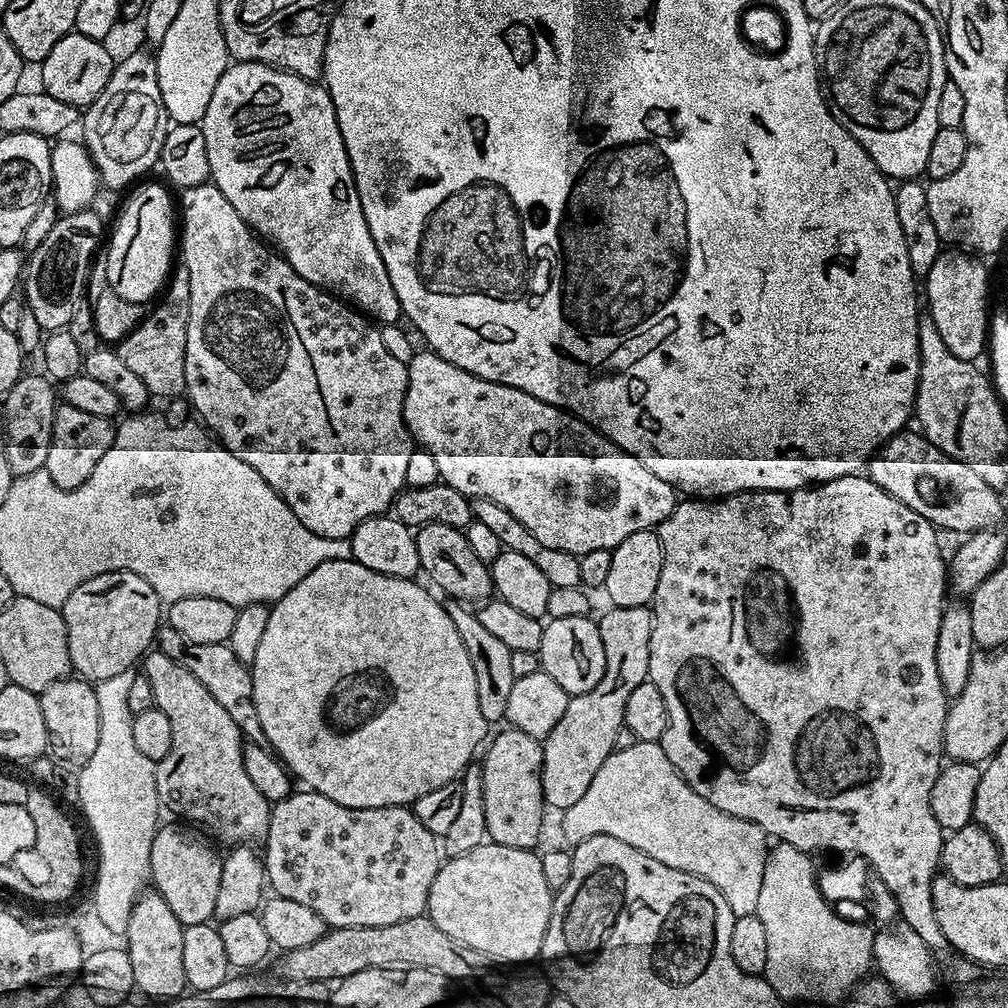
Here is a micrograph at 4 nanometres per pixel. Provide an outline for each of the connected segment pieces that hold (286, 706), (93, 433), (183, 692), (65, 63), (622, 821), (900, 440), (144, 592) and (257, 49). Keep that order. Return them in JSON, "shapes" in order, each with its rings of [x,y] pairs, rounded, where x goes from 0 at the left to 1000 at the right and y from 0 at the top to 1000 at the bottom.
{"shapes":[[[[350,555],[319,558],[319,562],[308,565],[308,569],[304,569],[304,573],[300,573],[300,577],[296,577],[296,581],[289,583],[281,593],[269,600],[268,613],[264,617],[264,626],[260,628],[260,637],[256,641],[256,649],[252,649],[252,657],[248,661],[250,680],[252,681],[252,700],[256,700],[256,713],[260,716],[260,724],[264,724],[266,742],[278,751],[282,761],[297,777],[298,774],[302,777],[299,779],[303,783],[315,788],[323,788],[323,792],[331,792],[331,796],[335,796],[339,800],[347,800],[348,802],[382,802],[392,798],[408,800],[412,798],[415,792],[419,792],[419,788],[427,788],[427,784],[435,784],[435,780],[442,780],[442,776],[453,773],[460,763],[469,757],[468,749],[471,748],[472,741],[474,741],[474,746],[485,729],[485,715],[480,714],[478,704],[474,704],[474,677],[470,677],[470,661],[466,658],[466,649],[462,649],[462,641],[458,641],[458,632],[450,622],[450,617],[446,617],[446,609],[442,609],[439,598],[436,594],[433,596],[419,580],[413,578],[412,574],[400,575],[383,569],[375,569],[375,565],[367,565],[367,562],[359,562]]],[[[61,400],[54,411],[54,427],[50,435],[50,450],[46,450],[44,465],[54,474],[54,482],[63,488],[81,482],[89,470],[93,470],[93,462],[109,446],[115,434],[112,418],[105,413],[89,411],[86,407],[77,407],[77,403]]],[[[151,645],[142,652],[142,670],[149,673],[149,682],[153,684],[153,696],[165,712],[169,712],[169,724],[173,733],[169,736],[169,748],[161,752],[155,758],[155,779],[157,780],[157,792],[164,803],[172,806],[172,811],[186,815],[196,822],[201,823],[211,834],[233,839],[236,837],[253,838],[261,834],[266,827],[266,816],[270,803],[268,795],[260,792],[260,787],[248,776],[244,768],[244,760],[240,758],[240,744],[243,735],[240,733],[236,720],[220,700],[185,665],[185,661],[175,659],[173,653],[169,653],[164,647]]],[[[74,30],[63,36],[39,64],[40,79],[44,82],[41,83],[43,90],[74,107],[86,108],[97,97],[97,93],[105,89],[105,81],[109,81],[113,59],[107,53],[107,46],[102,40],[85,38]]],[[[623,736],[623,739],[612,741],[602,752],[601,756],[597,756],[597,760],[593,764],[593,768],[589,768],[589,772],[585,775],[585,781],[581,784],[581,788],[577,788],[577,792],[573,792],[573,796],[569,796],[569,800],[559,803],[560,810],[560,829],[564,833],[564,838],[570,839],[575,837],[581,831],[589,831],[590,829],[604,829],[605,831],[613,831],[617,835],[629,839],[633,843],[637,843],[637,847],[645,847],[645,851],[650,851],[653,855],[658,855],[661,859],[669,859],[669,863],[677,863],[688,867],[692,871],[696,871],[700,875],[704,875],[704,879],[708,879],[712,883],[712,887],[716,887],[716,891],[720,891],[720,895],[724,899],[724,903],[732,909],[749,909],[752,903],[752,887],[756,883],[756,863],[760,863],[760,851],[764,844],[764,831],[756,824],[748,815],[740,815],[736,812],[728,812],[724,808],[720,808],[716,804],[712,804],[712,800],[704,800],[704,796],[700,796],[700,792],[696,792],[692,787],[681,777],[673,768],[673,764],[665,756],[665,752],[661,752],[661,748],[657,744],[657,740],[653,736]]],[[[898,427],[884,433],[880,440],[861,457],[859,471],[875,482],[879,490],[903,502],[907,510],[915,510],[915,514],[929,521],[930,525],[963,530],[995,521],[993,489],[982,483],[966,466],[962,466],[958,458],[942,454],[912,428]]],[[[132,567],[97,569],[97,573],[81,577],[65,593],[62,606],[71,667],[88,677],[135,663],[161,622],[161,597],[153,589],[153,581]]],[[[302,8],[299,12],[294,12],[291,14],[287,20],[278,20],[275,19],[273,22],[270,20],[261,20],[260,22],[256,22],[255,24],[239,24],[235,23],[233,25],[234,29],[227,31],[225,33],[224,39],[226,41],[226,55],[229,57],[231,61],[237,62],[240,60],[251,60],[252,62],[260,62],[261,63],[270,63],[273,67],[282,67],[285,71],[291,71],[292,73],[296,73],[300,77],[304,77],[305,79],[313,81],[318,78],[321,74],[321,55],[323,54],[323,42],[325,41],[325,26],[327,23],[326,17],[323,15],[320,16],[319,13],[316,12],[313,8]]]]}

